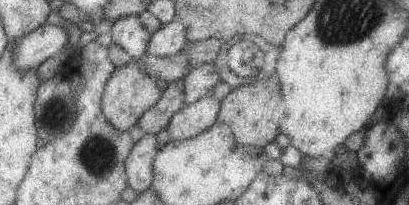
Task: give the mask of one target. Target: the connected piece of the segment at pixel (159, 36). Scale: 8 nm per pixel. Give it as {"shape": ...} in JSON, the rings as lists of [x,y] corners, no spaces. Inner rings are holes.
{"shape":[[[173,19],[150,33],[146,53],[150,56],[170,56],[183,51],[187,43],[185,26],[179,19]]]}

